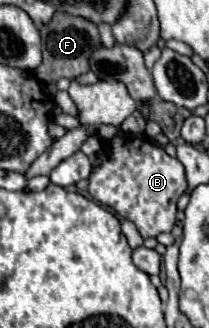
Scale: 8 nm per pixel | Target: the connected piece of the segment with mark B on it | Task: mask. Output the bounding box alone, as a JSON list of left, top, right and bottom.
[90,133,188,239]

